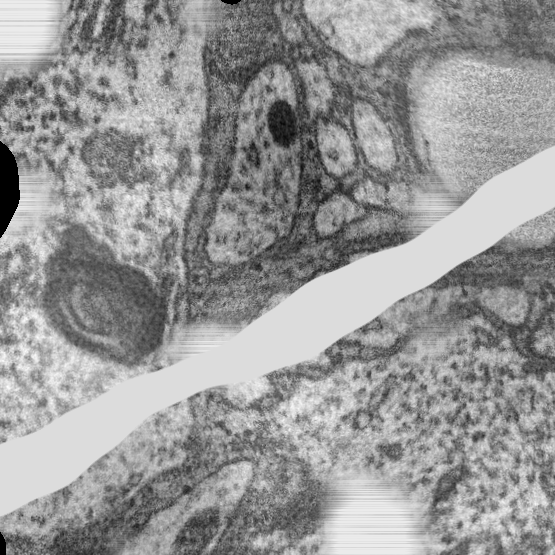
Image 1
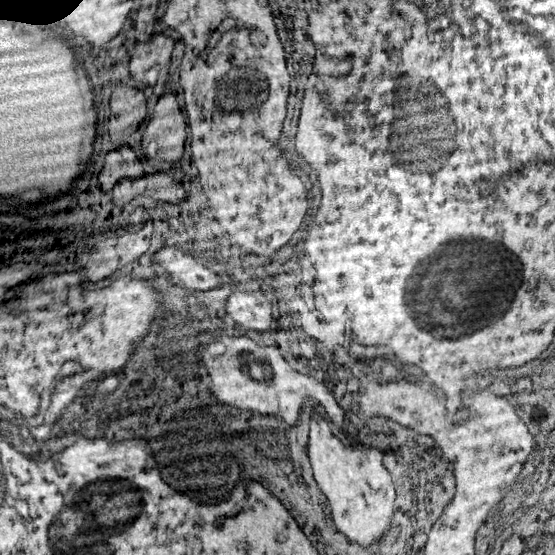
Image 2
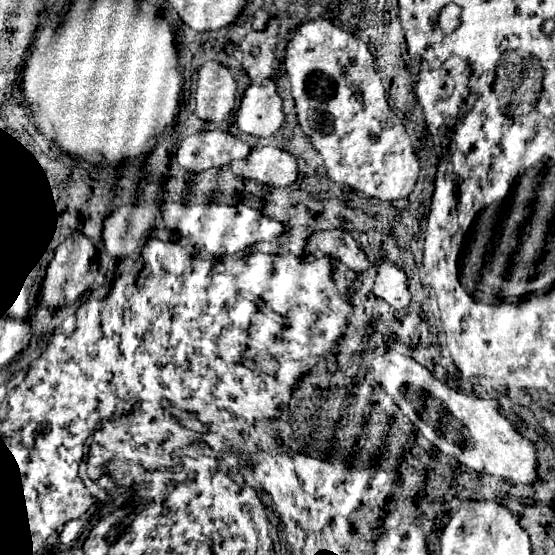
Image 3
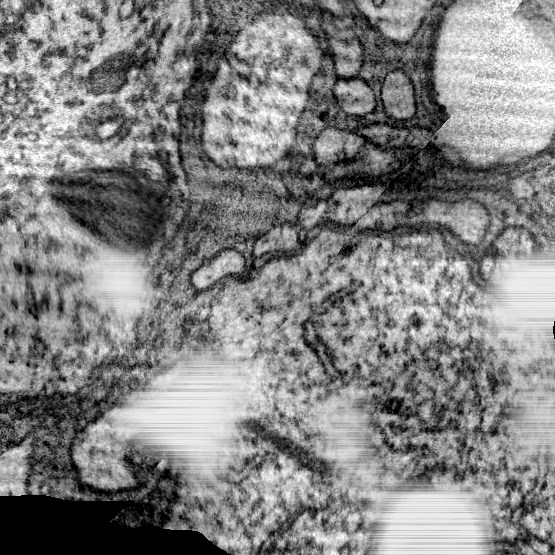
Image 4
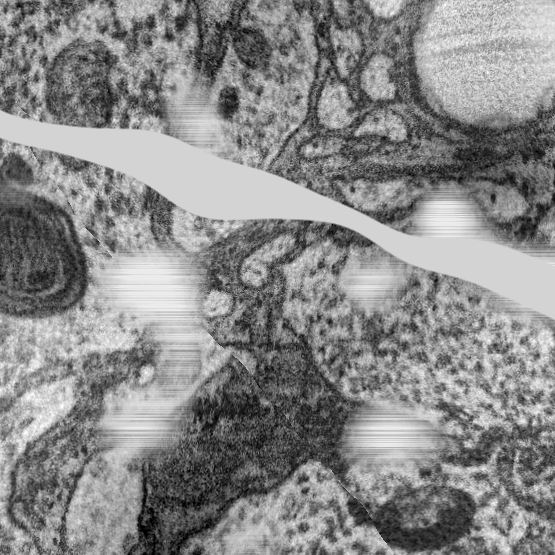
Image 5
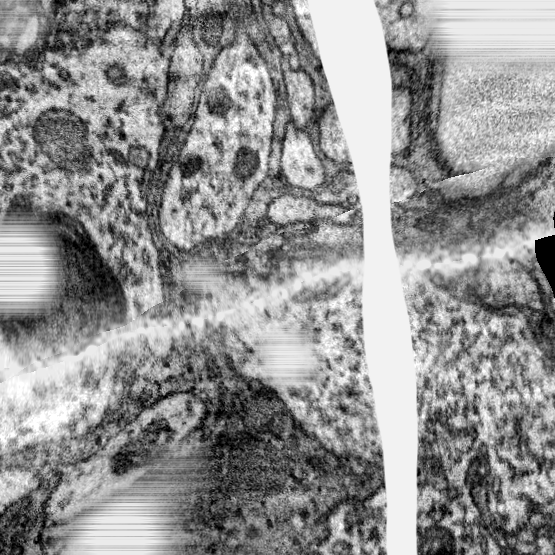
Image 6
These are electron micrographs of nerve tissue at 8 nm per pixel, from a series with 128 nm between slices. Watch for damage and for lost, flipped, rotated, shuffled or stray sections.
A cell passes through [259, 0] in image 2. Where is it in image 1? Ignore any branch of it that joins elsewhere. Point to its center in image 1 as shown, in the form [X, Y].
[258, 207]

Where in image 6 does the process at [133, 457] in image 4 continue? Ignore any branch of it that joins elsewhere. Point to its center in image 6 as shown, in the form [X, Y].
[153, 433]

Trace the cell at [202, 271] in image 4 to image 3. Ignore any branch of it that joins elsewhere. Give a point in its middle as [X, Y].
[393, 284]

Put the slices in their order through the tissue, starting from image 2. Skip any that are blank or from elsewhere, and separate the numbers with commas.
2, 5, 6, 3, 1, 4

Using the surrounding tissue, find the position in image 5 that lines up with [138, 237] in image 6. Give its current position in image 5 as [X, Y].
[134, 241]

